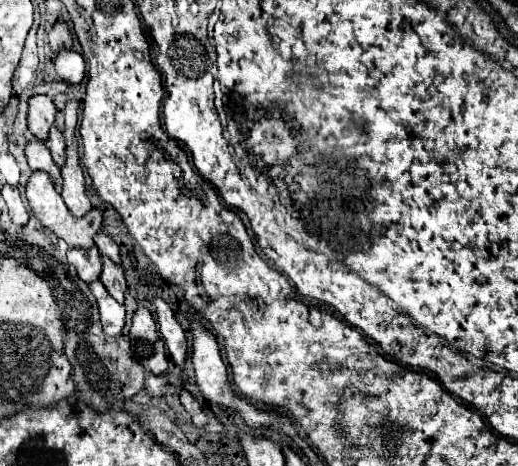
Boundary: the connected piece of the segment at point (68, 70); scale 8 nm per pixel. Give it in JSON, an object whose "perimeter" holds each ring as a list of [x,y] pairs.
{"perimeter":[[[64,49],[57,53],[55,59],[55,70],[64,83],[68,85],[78,85],[84,79],[86,63],[84,57],[72,49]]]}

